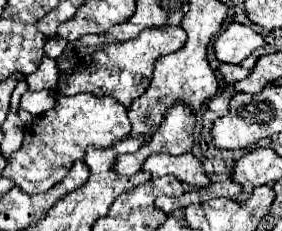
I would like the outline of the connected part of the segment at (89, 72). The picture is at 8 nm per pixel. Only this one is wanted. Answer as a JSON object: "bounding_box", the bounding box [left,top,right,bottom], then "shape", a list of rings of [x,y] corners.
{"bounding_box":[57,26,187,110],"shape":[[[167,26],[167,28],[147,28],[135,40],[127,40],[121,44],[107,44],[99,52],[81,58],[67,78],[65,74],[61,74],[57,82],[57,92],[65,96],[81,94],[81,92],[89,92],[93,96],[113,96],[129,110],[131,102],[147,90],[155,60],[163,54],[181,50],[185,40],[187,34],[183,28]]]}

